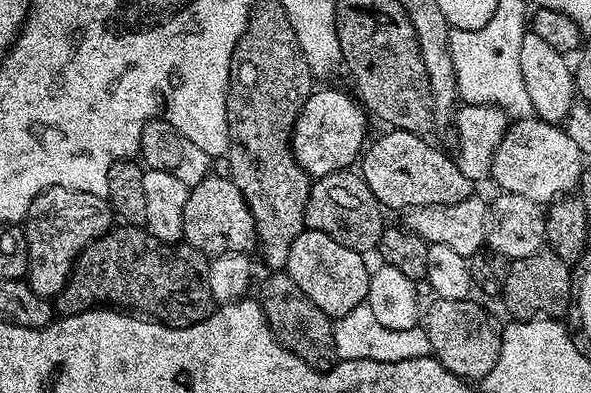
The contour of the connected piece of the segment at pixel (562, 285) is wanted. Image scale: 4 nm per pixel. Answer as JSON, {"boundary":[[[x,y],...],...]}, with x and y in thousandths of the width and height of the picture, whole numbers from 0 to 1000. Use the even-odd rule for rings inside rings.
{"boundary":[[[919,631],[900,651],[871,656],[856,690],[846,766],[856,776],[861,807],[870,814],[953,807],[951,796],[968,779],[968,677],[948,662],[936,636]]]}

